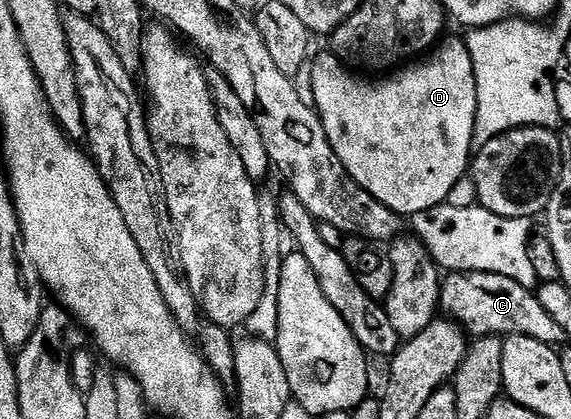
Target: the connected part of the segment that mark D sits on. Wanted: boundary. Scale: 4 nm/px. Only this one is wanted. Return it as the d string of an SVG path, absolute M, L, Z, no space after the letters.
M445 38L427 57L401 66L399 70L387 77L365 77L363 74L349 69L331 53L316 55L313 58L313 89L314 101L316 102L314 110L326 129L326 137L330 141L338 161L342 161L342 165L348 170L350 177L354 181L358 181L358 185L362 185L362 189L366 189L366 193L370 193L375 199L382 201L382 205L386 205L401 217L411 217L416 213L422 213L423 210L429 210L431 207L443 204L448 198L451 187L469 170L470 160L474 155L472 138L474 137L474 121L476 120L476 106L478 105L476 82L474 81L474 61L470 61L470 49L463 38L447 39Z

